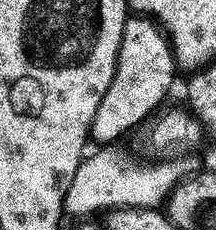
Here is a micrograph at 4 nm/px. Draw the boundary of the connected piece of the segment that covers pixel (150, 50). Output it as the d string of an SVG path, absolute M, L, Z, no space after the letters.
M147 17L129 18L122 33L122 49L118 53L114 81L98 109L98 117L94 117L91 142L116 145L123 135L131 133L132 127L142 126L148 118L151 120L167 101L176 83L176 75L176 55L163 27Z

